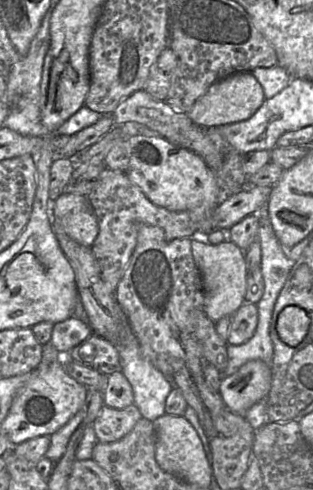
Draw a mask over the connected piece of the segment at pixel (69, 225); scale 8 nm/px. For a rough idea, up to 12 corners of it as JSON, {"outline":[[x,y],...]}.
{"outline":[[62,194],[51,216],[86,247],[98,235],[87,196]]}

